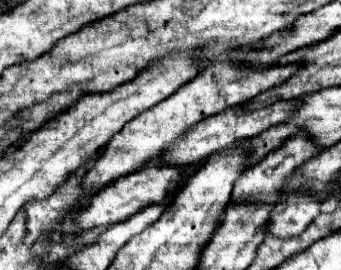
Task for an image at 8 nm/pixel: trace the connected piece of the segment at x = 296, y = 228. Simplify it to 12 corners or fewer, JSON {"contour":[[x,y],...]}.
{"contour":[[286,195],[270,215],[276,237],[300,235],[320,213],[314,195]]}

